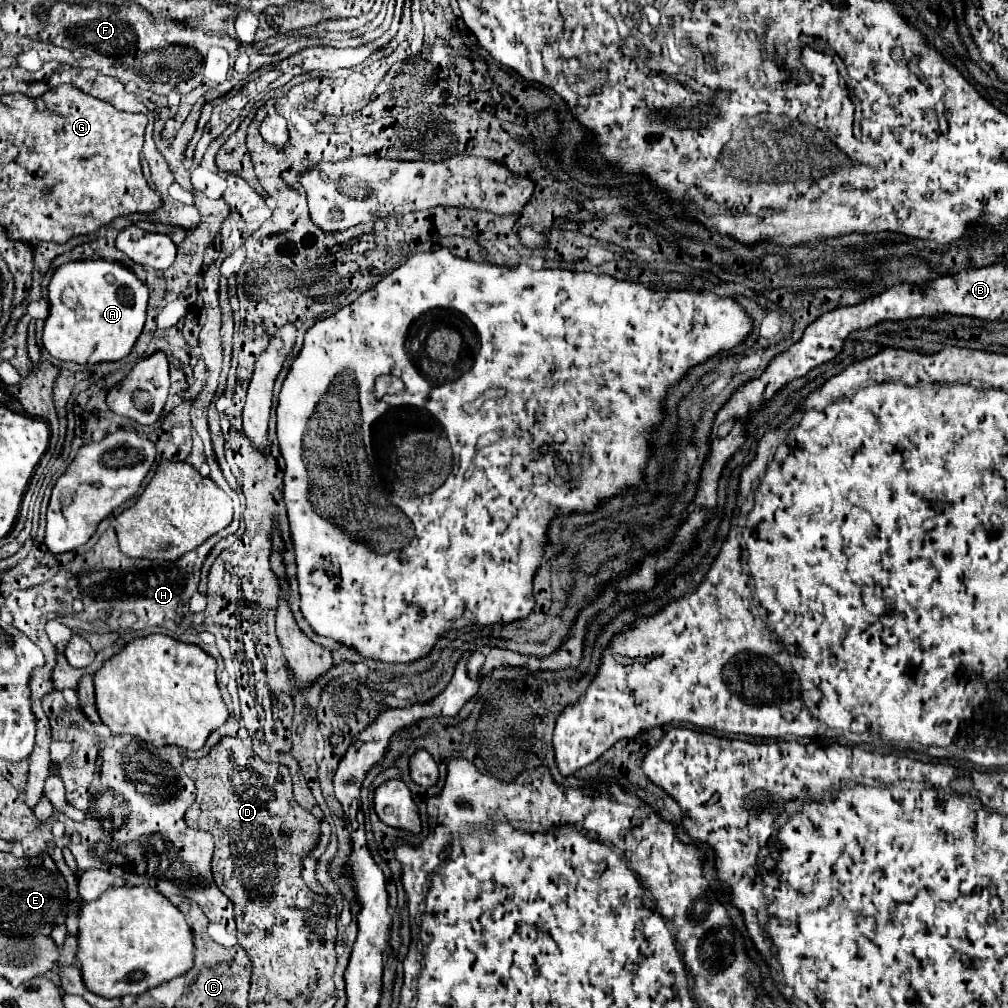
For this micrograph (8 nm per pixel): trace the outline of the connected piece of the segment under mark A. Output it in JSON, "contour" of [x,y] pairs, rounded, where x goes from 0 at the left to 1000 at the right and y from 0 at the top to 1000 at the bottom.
{"contour":[[[79,258],[79,260],[67,260],[54,270],[48,284],[48,300],[50,300],[50,312],[44,319],[44,329],[42,329],[42,341],[48,347],[48,351],[62,359],[97,361],[97,359],[121,357],[129,351],[133,339],[137,337],[143,325],[147,286],[135,276],[133,270],[121,266],[117,260]]]}

